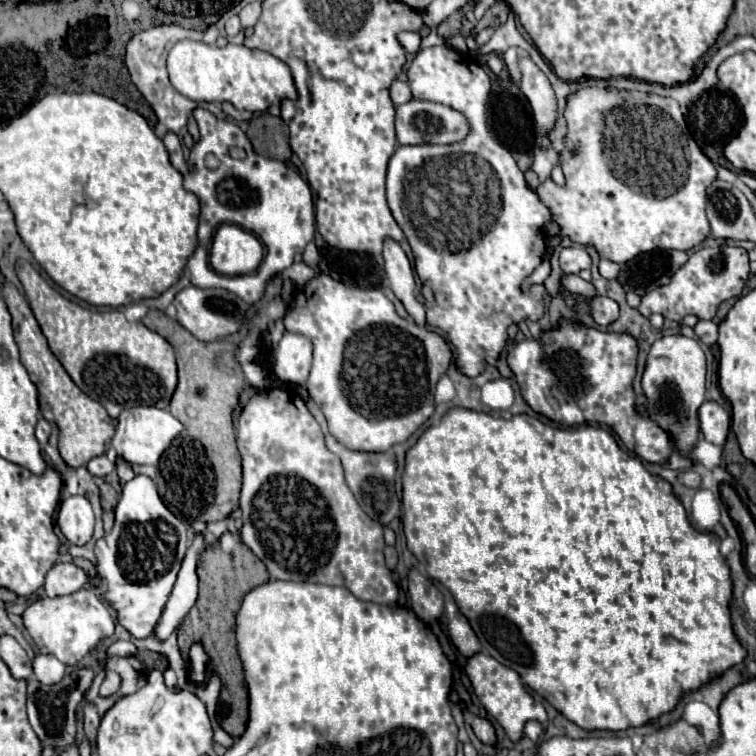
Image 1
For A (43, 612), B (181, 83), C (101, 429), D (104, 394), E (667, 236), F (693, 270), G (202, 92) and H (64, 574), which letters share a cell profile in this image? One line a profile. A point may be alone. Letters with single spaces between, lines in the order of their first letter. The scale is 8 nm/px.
A
B G
C
D
E
F
H

